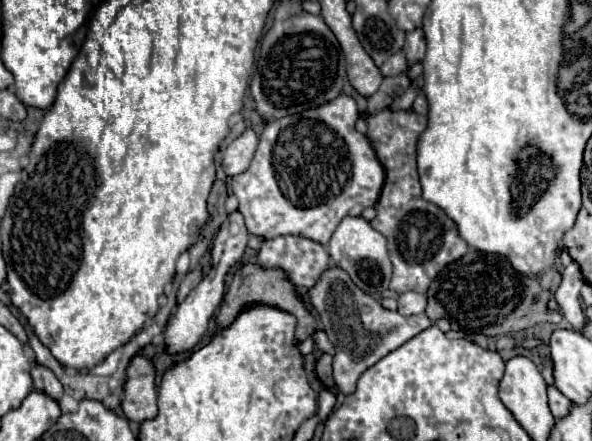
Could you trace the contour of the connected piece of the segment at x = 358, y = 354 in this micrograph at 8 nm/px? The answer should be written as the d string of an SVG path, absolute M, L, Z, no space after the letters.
M335 265L323 271L319 281L309 289L309 301L317 309L329 341L335 345L333 379L337 389L345 395L355 391L355 383L365 369L433 325L427 315L413 315L407 319L397 311L385 309L371 295L363 293L351 281L351 277L347 277L347 273Z

